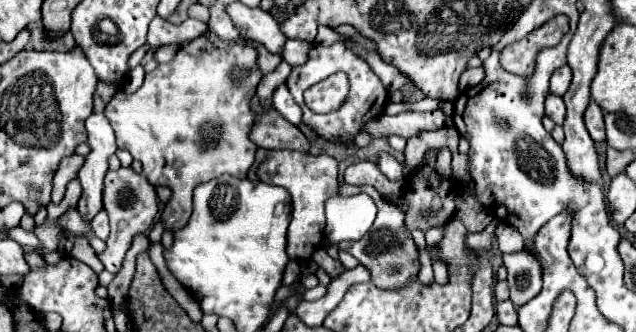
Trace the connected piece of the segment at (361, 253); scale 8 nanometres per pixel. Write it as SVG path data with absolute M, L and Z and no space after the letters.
M340 184L340 190L338 190L342 196L352 196L352 194L360 194L360 192L366 192L378 206L378 216L374 220L374 226L372 230L358 242L340 242L338 248L340 250L346 250L350 252L360 264L364 264L370 272L372 272L372 282L378 286L378 288L400 288L406 284L406 280L410 276L416 276L418 270L420 270L420 264L418 264L418 250L416 250L416 244L410 236L410 232L406 230L404 226L404 212L390 204L388 200L384 200L372 186L350 186L350 184Z

